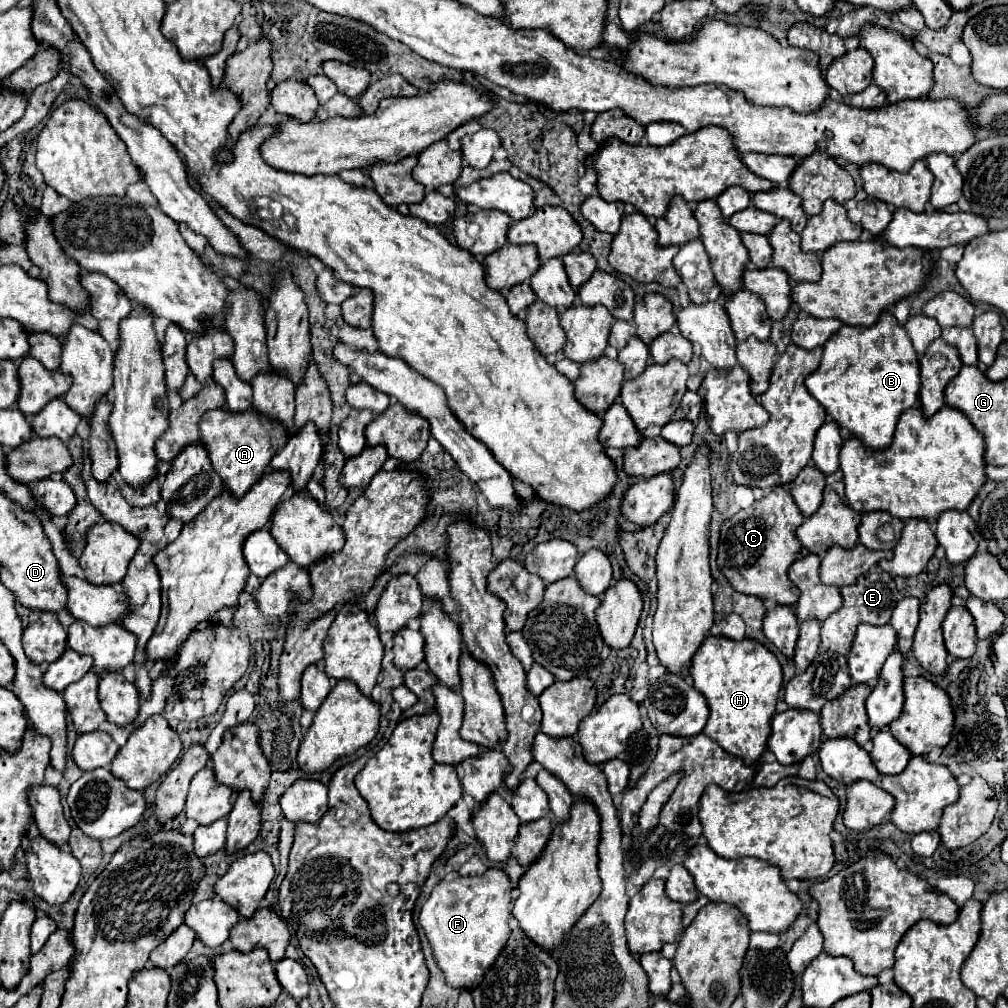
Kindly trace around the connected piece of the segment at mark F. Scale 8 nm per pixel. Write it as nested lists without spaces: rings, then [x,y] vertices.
[[[488,869],[482,877],[476,875],[440,881],[432,889],[432,895],[424,903],[418,919],[426,931],[434,959],[450,987],[466,991],[476,989],[484,979],[486,969],[492,967],[492,961],[504,953],[504,945],[510,937],[510,891],[512,885],[502,869]]]

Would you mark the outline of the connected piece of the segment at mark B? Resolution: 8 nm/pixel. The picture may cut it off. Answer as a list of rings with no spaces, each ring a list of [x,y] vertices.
[[[884,311],[878,323],[872,327],[842,327],[830,337],[830,341],[824,345],[824,357],[822,357],[820,367],[814,373],[810,373],[810,377],[804,381],[810,395],[816,397],[826,409],[826,413],[834,419],[834,421],[826,421],[818,429],[816,439],[814,439],[812,461],[824,475],[830,475],[838,469],[838,453],[842,447],[840,427],[846,429],[850,435],[860,437],[860,441],[872,449],[884,449],[892,443],[900,413],[916,405],[918,401],[918,389],[920,389],[920,369],[918,367],[920,367],[918,355],[912,349],[910,337],[906,329],[898,325],[896,317],[892,317],[890,311]]]

